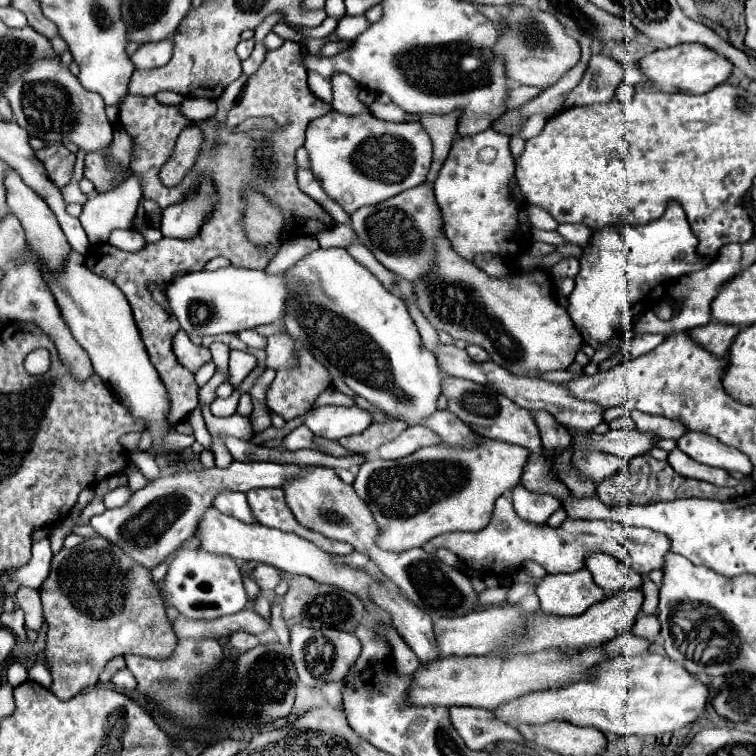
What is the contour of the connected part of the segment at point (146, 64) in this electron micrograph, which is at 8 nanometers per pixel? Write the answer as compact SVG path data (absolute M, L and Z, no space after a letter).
M164 39L152 45L140 45L130 59L136 69L154 69L166 65L170 57L172 57L172 45L170 39Z

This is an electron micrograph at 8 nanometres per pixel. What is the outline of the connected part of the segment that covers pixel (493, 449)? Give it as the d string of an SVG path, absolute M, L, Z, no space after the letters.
M482 439L482 443L476 449L458 451L448 449L442 445L436 447L424 447L416 453L396 459L396 461L384 461L384 459L368 459L362 463L354 489L364 503L368 503L374 521L378 523L378 539L376 545L386 551L406 551L414 547L422 547L426 541L442 535L442 533L454 533L454 531L480 531L488 525L492 519L492 505L494 501L508 491L510 487L516 487L520 483L520 477L524 473L524 467L528 463L528 449L518 445L508 445L504 441L492 441Z

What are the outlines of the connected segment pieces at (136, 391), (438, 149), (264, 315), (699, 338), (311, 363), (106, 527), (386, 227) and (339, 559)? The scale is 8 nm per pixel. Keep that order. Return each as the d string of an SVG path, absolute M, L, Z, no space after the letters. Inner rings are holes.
M70 253L68 265L54 273L48 273L42 267L44 279L48 287L52 289L56 303L62 311L64 321L72 329L72 335L82 345L82 349L90 355L96 375L112 387L112 391L120 397L122 405L136 417L146 423L146 431L152 435L152 447L156 453L156 461L162 469L168 469L172 465L180 465L186 459L186 449L164 449L162 437L168 435L174 425L168 421L168 409L170 409L170 397L164 387L164 383L158 377L158 371L150 363L150 357L146 353L146 347L140 339L138 327L134 323L130 305L124 297L124 293L108 279L92 273L88 267L84 267L84 255Z
M455 110L448 115L422 115L422 127L428 131L432 143L434 143L434 163L428 171L426 183L434 185L436 175L442 167L442 157L448 155L452 141L456 137L456 127L458 127L458 119L460 119L461 111Z
M224 267L218 271L196 271L172 279L166 285L166 297L180 327L190 335L220 335L240 333L258 325L268 325L284 317L284 305L290 289L284 283L284 273L268 275L258 269Z
M712 321L712 323L704 325L704 327L688 329L686 333L690 335L692 341L696 341L704 349L708 349L712 355L724 357L728 353L728 347L730 347L730 343L732 343L732 339L736 337L738 331L740 329L732 329L732 325L716 325Z
M300 349L300 363L296 369L280 369L276 371L276 379L272 381L268 393L266 393L266 405L270 411L278 413L284 421L292 421L300 415L306 413L306 409L310 409L310 405L314 405L316 395L320 395L322 391L326 391L330 387L330 375L324 369L324 365L320 365L306 349Z
M232 461L230 467L226 469L218 469L218 467L212 467L212 469L198 469L196 473L194 471L180 471L180 473L166 473L166 475L160 475L158 479L154 481L148 481L146 487L138 489L136 493L132 493L132 497L128 499L128 503L122 505L122 509L110 509L110 511L104 511L102 515L94 515L90 519L90 525L96 529L98 535L102 535L104 539L116 543L118 547L124 549L124 553L128 557L132 557L138 565L146 567L146 569L152 569L156 565L160 565L164 559L168 559L186 539L190 539L196 531L196 525L204 513L204 509L214 501L214 497L218 493L224 493L224 491L250 491L250 489L256 489L256 487L280 487L284 483L284 479L290 479L292 475L300 475L303 467L298 464L280 464L272 463L272 461Z
M428 185L408 189L382 201L378 205L362 207L350 215L350 227L360 243L364 243L374 257L394 275L408 281L420 279L434 261L434 237L442 233L440 209L434 199L434 191Z
M356 551L346 556L334 556L333 560L336 563L345 563L356 567L365 567L369 562L367 556L359 554Z

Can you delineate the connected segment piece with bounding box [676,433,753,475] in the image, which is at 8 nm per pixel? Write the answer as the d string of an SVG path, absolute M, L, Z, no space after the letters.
M684 433L676 441L676 445L682 453L694 457L698 463L706 463L727 471L739 471L744 475L750 475L753 471L750 459L742 451L724 445L714 437L708 437L706 433Z

